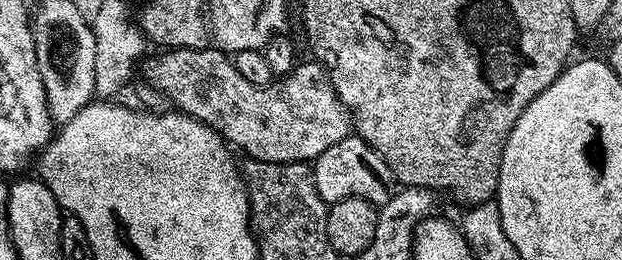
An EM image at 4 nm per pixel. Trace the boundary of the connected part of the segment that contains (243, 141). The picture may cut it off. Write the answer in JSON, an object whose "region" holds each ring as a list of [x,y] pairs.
{"region":[[[215,48],[203,50],[165,49],[157,58],[152,58],[144,66],[144,78],[156,90],[161,90],[177,111],[190,114],[199,122],[204,122],[211,130],[216,130],[237,151],[245,150],[249,159],[258,162],[306,162],[311,163],[330,144],[349,137],[353,129],[347,108],[338,100],[328,71],[315,60],[301,61],[288,74],[277,77],[266,86],[255,86],[242,72],[238,72],[235,61],[225,51]]]}

